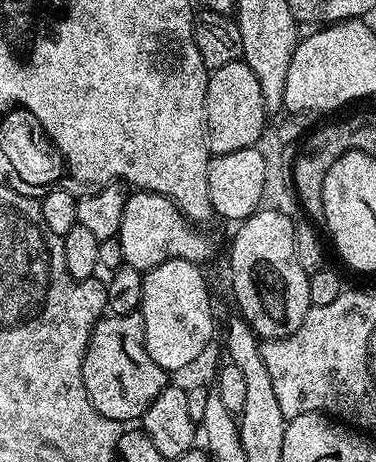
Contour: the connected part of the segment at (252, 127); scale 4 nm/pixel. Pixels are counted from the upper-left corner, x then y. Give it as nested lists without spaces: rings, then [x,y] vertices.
[[[243,59],[226,62],[226,66],[218,66],[209,71],[204,99],[204,137],[212,156],[231,154],[234,150],[255,146],[266,127],[264,116],[266,109],[258,78]]]

